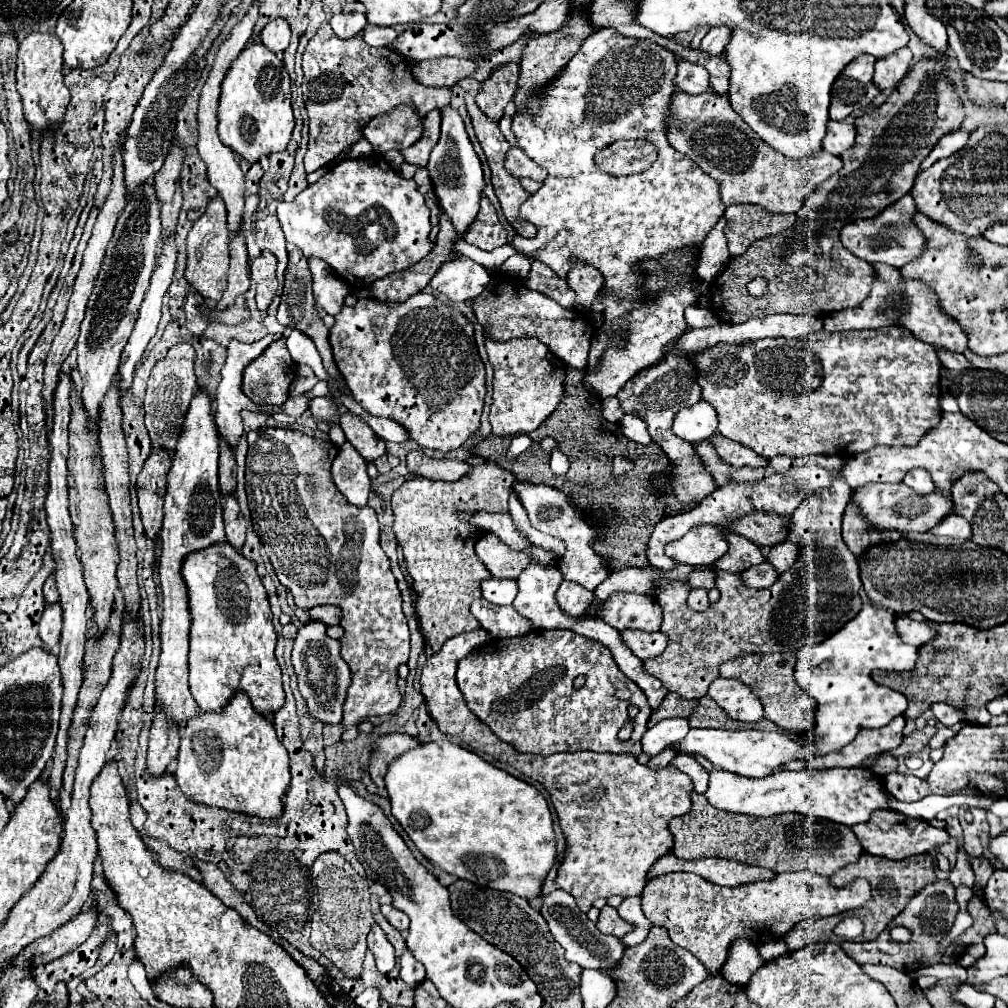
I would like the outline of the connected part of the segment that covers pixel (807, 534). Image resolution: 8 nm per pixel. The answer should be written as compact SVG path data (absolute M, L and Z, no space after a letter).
M836 479L836 491L826 487L802 501L792 515L794 529L802 537L802 555L772 587L750 589L744 585L742 573L718 571L720 601L710 605L706 613L694 613L686 605L686 585L664 583L658 599L664 611L662 633L670 637L670 643L658 659L644 661L646 671L660 679L668 691L684 699L700 699L710 681L718 677L722 663L746 653L796 653L804 645L828 639L852 621L862 609L862 581L858 561L842 541L842 515L850 493L852 489Z

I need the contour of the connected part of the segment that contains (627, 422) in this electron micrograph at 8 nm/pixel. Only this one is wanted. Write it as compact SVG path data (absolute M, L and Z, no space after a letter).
M624 415L620 425L622 425L622 433L628 439L638 441L640 445L648 445L650 443L650 435L646 431L646 423L642 419L638 419L636 415Z

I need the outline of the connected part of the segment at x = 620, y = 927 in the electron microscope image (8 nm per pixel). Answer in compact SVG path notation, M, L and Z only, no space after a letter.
M606 905L602 911L600 911L600 917L598 917L598 923L596 927L604 933L604 935L614 935L614 937L624 937L626 933L630 933L634 927L628 923L628 921L622 921L618 911L610 905Z

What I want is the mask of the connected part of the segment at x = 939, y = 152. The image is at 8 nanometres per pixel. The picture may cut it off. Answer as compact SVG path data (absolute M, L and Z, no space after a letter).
M954 131L954 133L950 133L950 135L944 135L944 137L940 139L940 143L936 143L936 147L930 151L930 155L922 161L920 171L932 167L934 161L938 161L938 159L942 159L942 157L948 157L948 155L952 155L954 151L958 151L960 147L964 147L964 145L966 145L966 139L968 139L968 133L962 133L962 131Z

